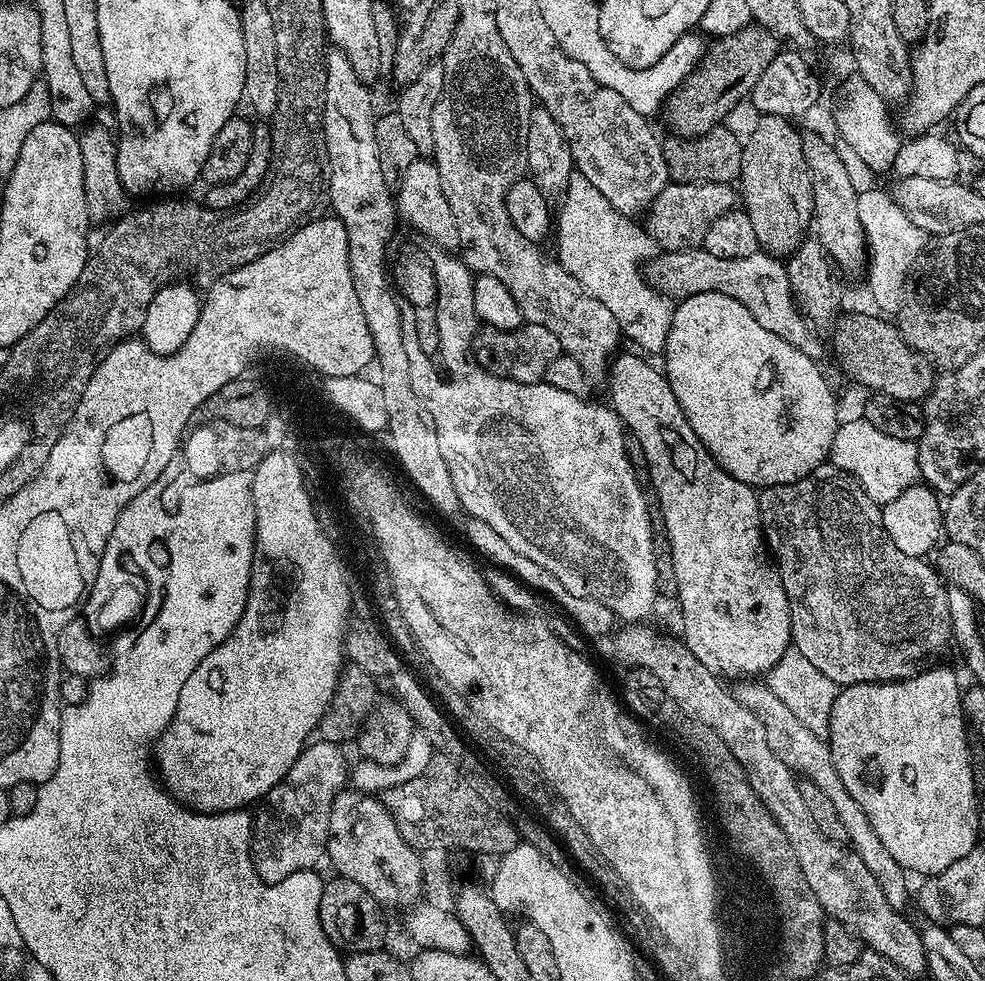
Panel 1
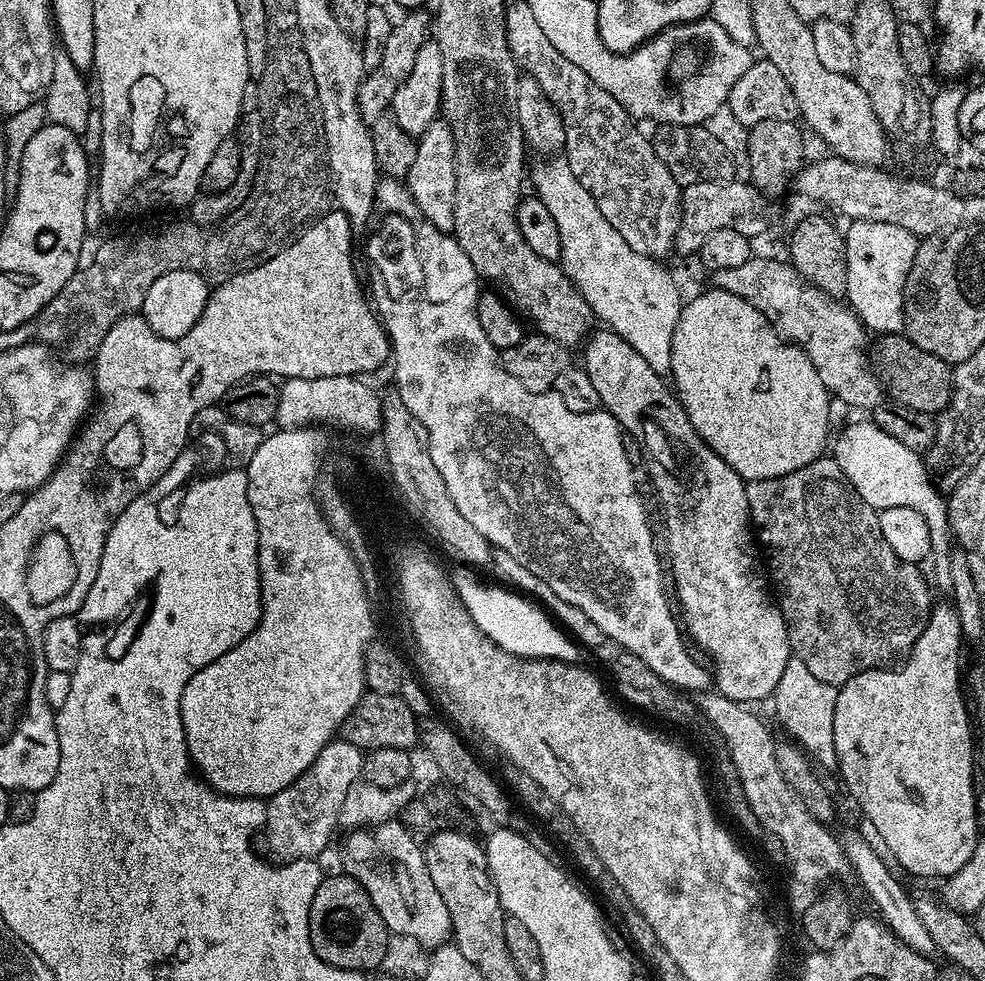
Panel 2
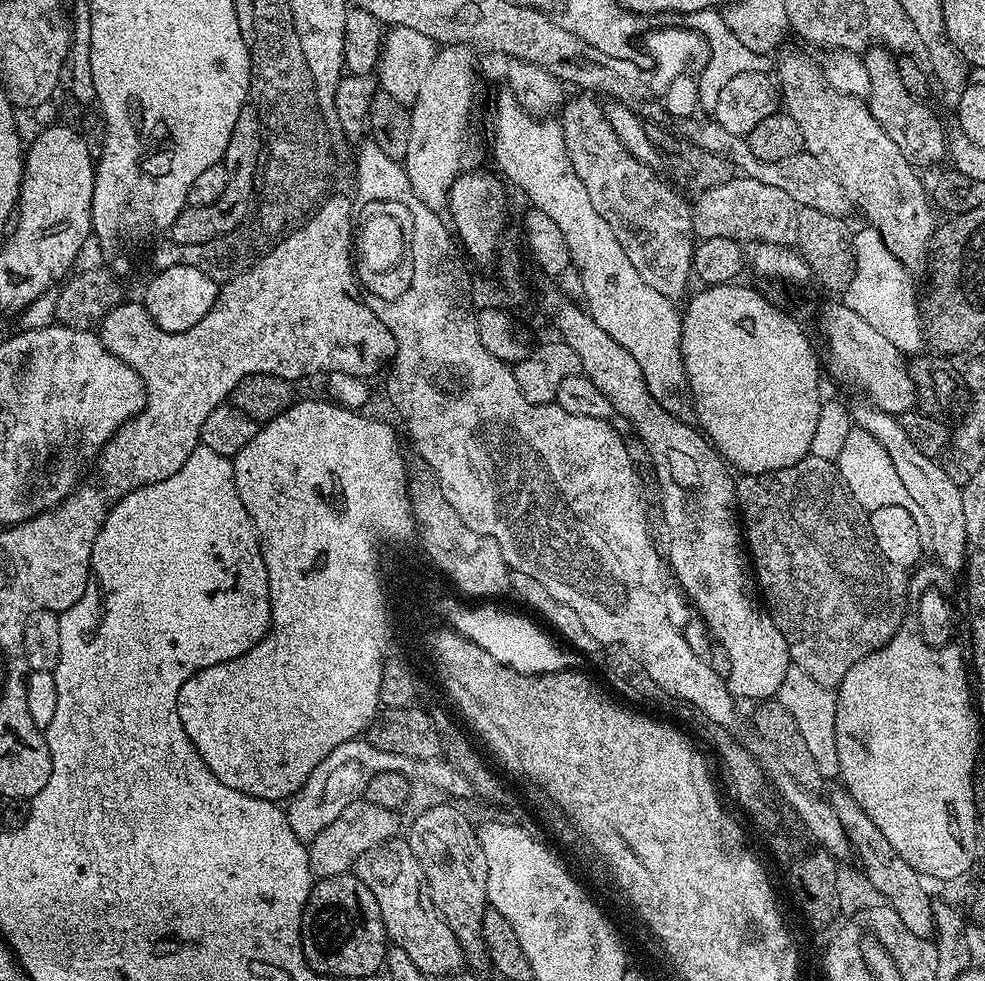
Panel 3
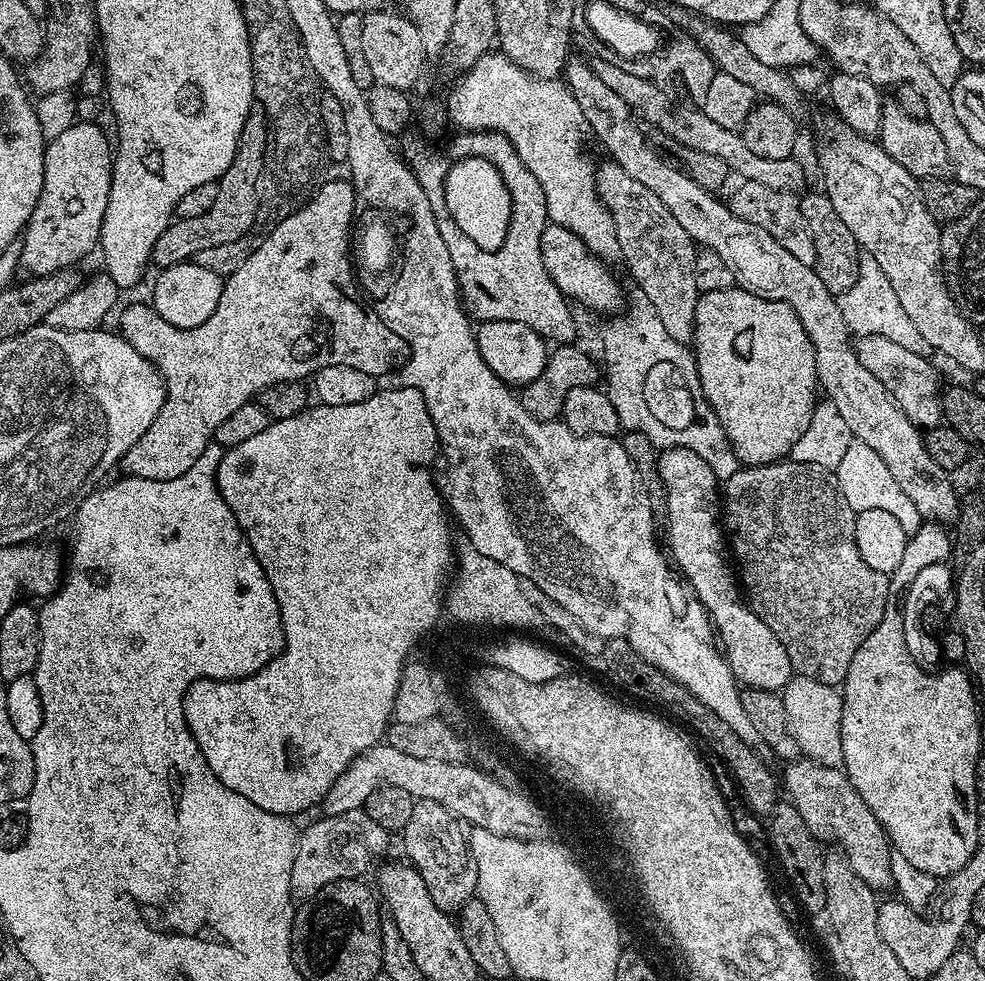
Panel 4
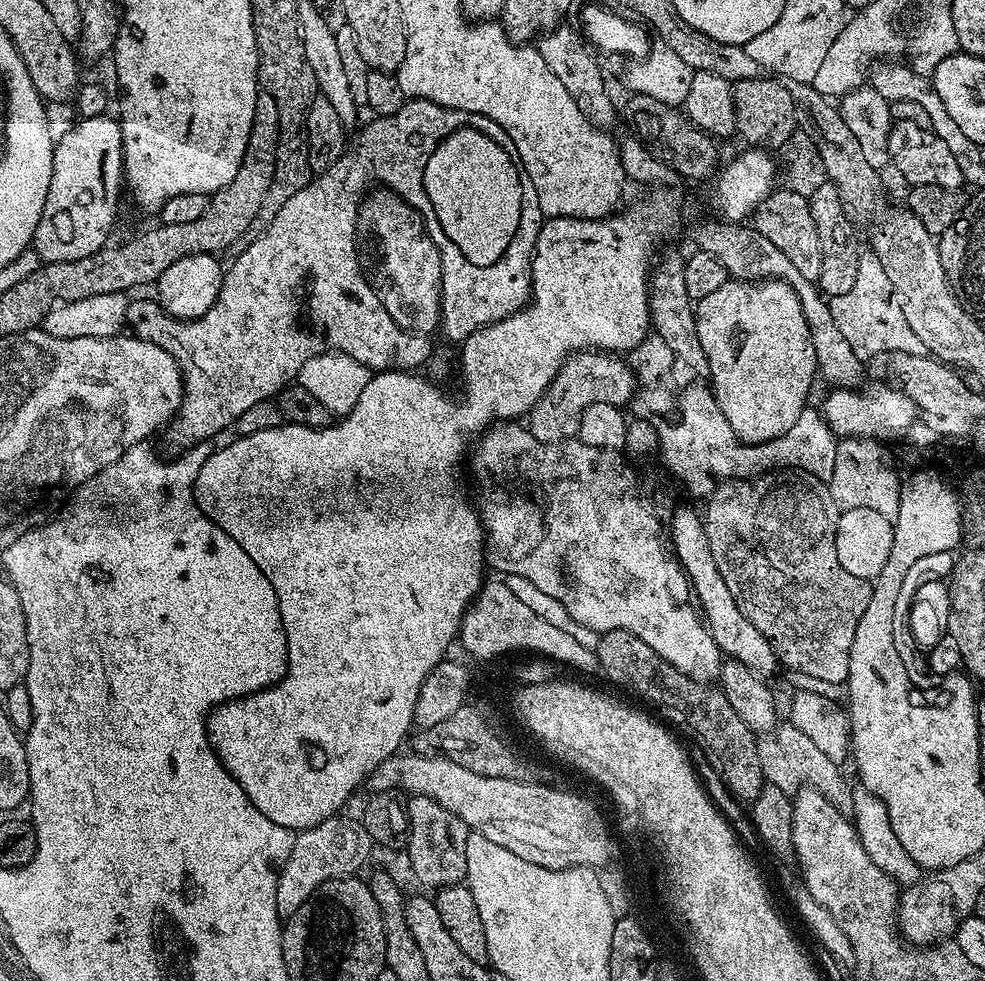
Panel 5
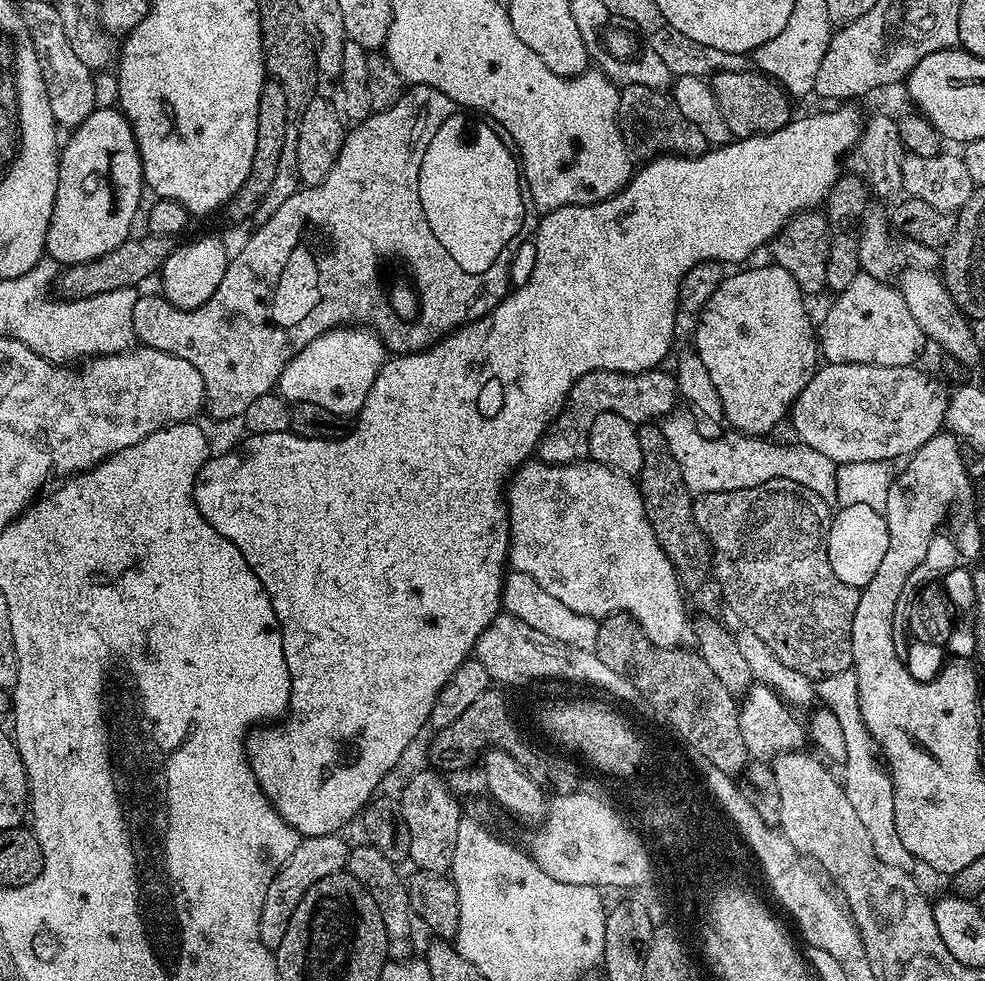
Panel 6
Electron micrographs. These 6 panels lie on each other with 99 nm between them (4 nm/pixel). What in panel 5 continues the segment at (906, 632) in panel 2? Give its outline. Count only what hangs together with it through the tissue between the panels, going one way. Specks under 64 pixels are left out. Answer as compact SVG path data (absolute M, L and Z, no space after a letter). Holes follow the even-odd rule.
M781 468L775 472L764 472L753 476L750 480L728 480L717 485L711 496L707 497L705 508L702 508L704 534L706 542L710 542L710 554L714 554L714 566L718 566L718 574L722 574L722 582L730 589L734 602L738 602L738 610L746 614L746 619L763 634L776 652L776 659L781 665L788 667L789 673L801 672L810 674L810 678L822 678L822 682L843 685L850 670L850 646L854 646L854 630L858 630L858 622L862 622L862 614L866 614L866 606L870 606L872 584L862 578L854 578L854 574L846 574L842 570L842 562L838 562L836 549L836 531L840 521L841 510L831 497L829 485L823 479L799 468Z

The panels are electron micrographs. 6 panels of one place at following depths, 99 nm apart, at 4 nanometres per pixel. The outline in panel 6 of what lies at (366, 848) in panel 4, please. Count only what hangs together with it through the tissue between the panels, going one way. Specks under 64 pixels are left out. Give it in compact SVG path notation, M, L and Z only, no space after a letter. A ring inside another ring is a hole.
M333 834L331 836L306 836L300 841L300 845L286 858L286 862L274 874L274 882L266 886L266 899L262 902L262 915L258 918L258 938L269 950L274 950L278 942L282 942L282 934L306 890L314 886L322 878L326 878L335 872L345 871L348 862L350 844L343 840L343 835Z

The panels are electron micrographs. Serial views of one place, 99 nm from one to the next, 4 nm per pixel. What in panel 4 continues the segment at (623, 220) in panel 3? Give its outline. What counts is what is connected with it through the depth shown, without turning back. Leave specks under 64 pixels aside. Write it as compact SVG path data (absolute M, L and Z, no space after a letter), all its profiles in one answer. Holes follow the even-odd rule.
M605 159L605 164L595 169L596 193L610 210L614 218L614 230L618 238L620 256L628 267L639 291L654 306L654 314L662 322L662 327L674 342L688 346L692 344L694 334L694 314L698 293L694 286L694 258L698 251L697 244L678 220L658 199L654 190L646 190L642 182L630 178L622 166L612 159Z

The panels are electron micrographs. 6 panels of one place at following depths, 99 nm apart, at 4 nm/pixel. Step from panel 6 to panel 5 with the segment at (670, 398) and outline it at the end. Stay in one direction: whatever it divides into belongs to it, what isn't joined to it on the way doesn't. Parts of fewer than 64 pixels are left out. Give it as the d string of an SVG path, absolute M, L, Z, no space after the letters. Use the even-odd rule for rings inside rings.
M599 350L574 352L564 361L542 398L538 398L528 411L527 430L543 444L560 444L563 440L579 437L582 410L586 410L586 406L594 402L627 405L635 396L636 389L636 376L627 361L619 355Z

